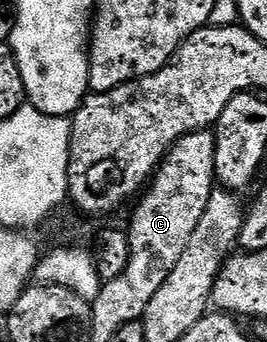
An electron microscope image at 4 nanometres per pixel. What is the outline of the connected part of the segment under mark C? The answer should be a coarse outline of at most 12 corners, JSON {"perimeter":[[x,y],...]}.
{"perimeter":[[187,132],[126,228],[130,260],[95,323],[141,319],[217,183],[218,140]]}

